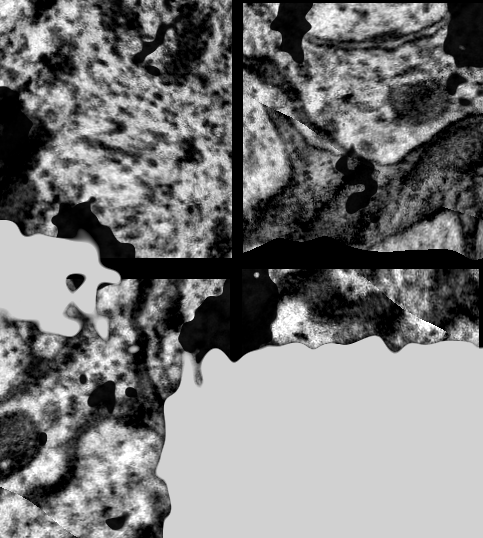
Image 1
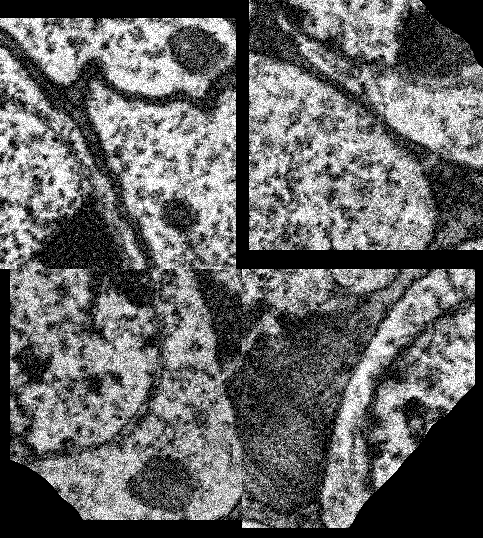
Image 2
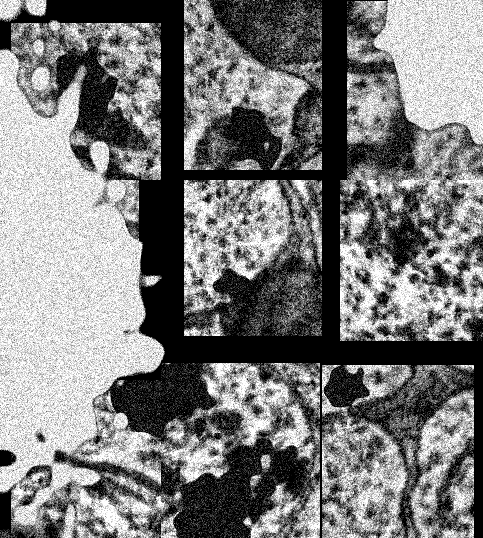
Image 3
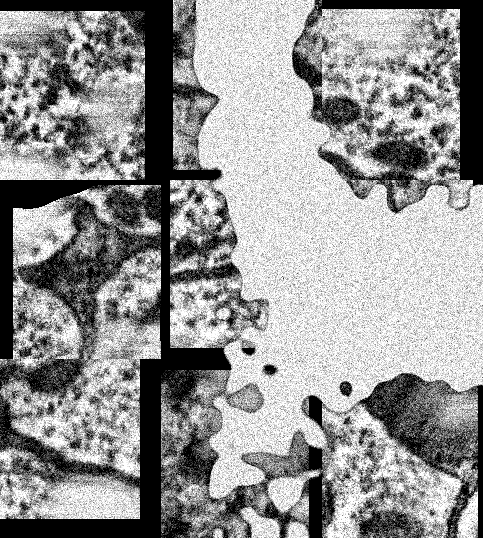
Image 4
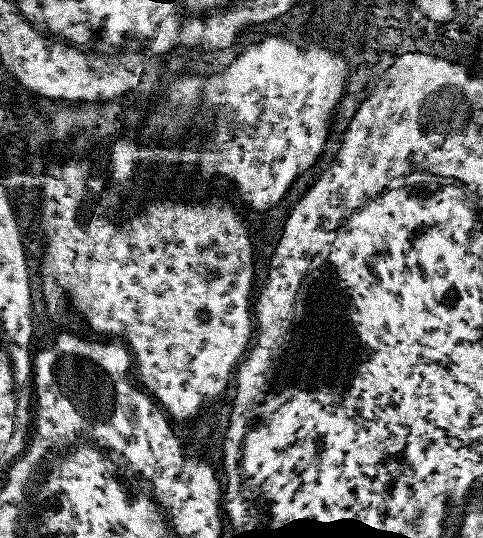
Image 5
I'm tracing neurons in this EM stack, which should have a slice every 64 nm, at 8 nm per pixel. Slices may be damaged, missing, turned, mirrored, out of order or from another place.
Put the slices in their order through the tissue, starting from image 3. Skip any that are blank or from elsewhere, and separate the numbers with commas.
3, 4, 2, 5, 1

